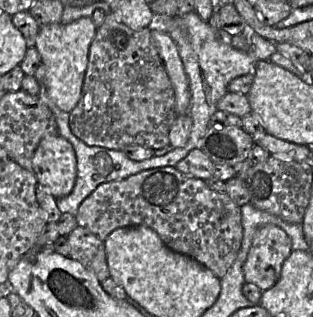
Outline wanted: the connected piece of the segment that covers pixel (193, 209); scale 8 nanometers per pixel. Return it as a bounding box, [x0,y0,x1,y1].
[75,166,243,279]

